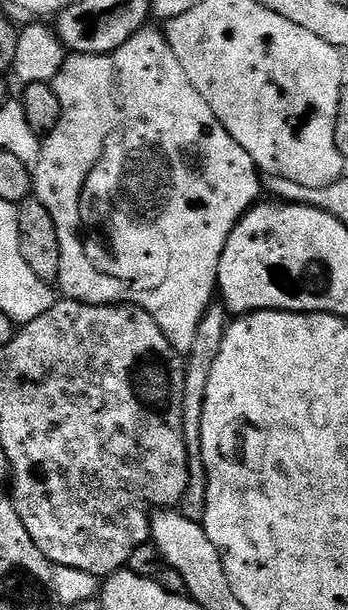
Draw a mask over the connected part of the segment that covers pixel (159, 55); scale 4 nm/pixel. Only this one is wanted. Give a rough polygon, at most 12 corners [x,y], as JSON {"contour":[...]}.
{"contour":[[160,30],[71,53],[57,285],[181,355],[261,174]]}

